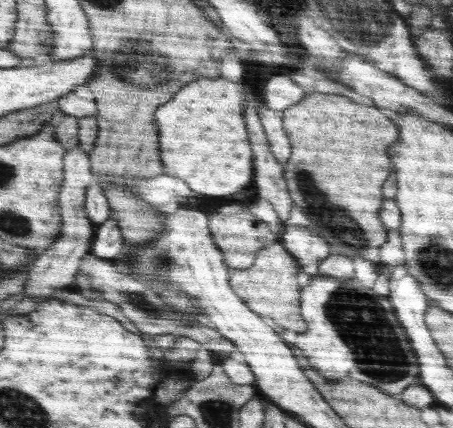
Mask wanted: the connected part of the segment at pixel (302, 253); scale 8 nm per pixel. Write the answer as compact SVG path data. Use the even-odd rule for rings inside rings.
M289 226L285 232L281 232L281 240L285 250L289 251L299 264L319 264L332 252L329 252L329 244L319 236L307 236L303 232L303 226Z

